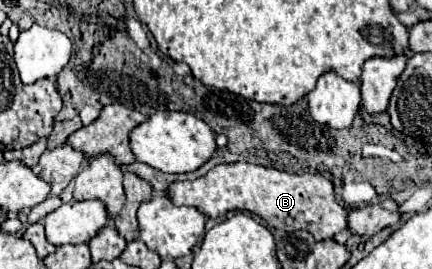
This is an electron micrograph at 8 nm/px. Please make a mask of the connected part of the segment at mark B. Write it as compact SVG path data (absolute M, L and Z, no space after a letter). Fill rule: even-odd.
M245 161L223 163L223 165L213 167L205 177L199 177L195 181L173 183L167 193L173 199L173 203L197 207L201 213L213 219L235 209L251 211L259 215L263 221L267 221L267 225L287 229L287 231L305 229L317 241L333 239L337 233L347 229L349 211L341 203L337 203L333 183L319 173L293 175L293 173L273 169L273 167L251 165Z

